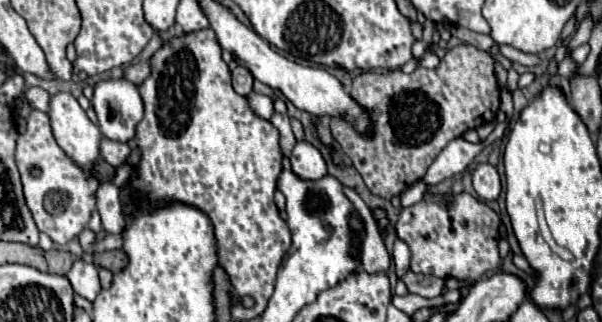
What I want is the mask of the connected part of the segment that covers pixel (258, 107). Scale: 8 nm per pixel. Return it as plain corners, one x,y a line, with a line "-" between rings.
249,93
249,103
253,107
253,111
263,117
263,119
271,119
271,115
275,113
273,109
273,99
271,97
265,97
265,95
259,95
259,93

